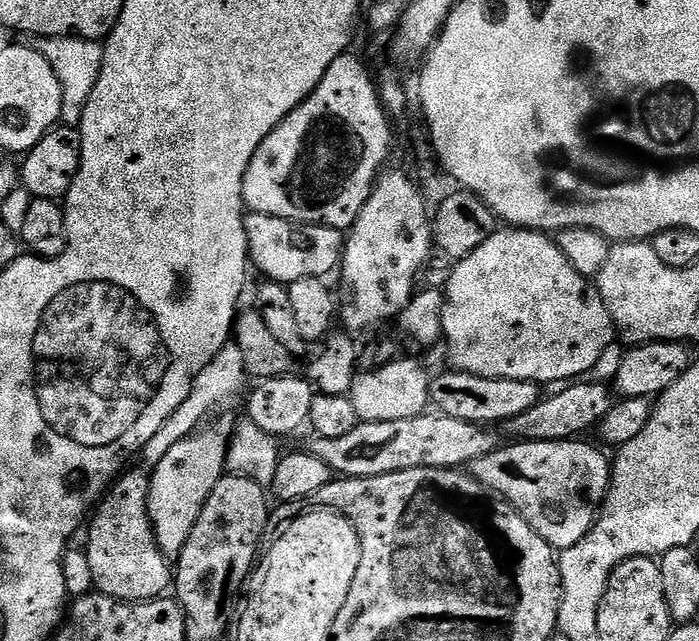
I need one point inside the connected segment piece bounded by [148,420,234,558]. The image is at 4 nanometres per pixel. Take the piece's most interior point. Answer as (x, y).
(178, 486)

